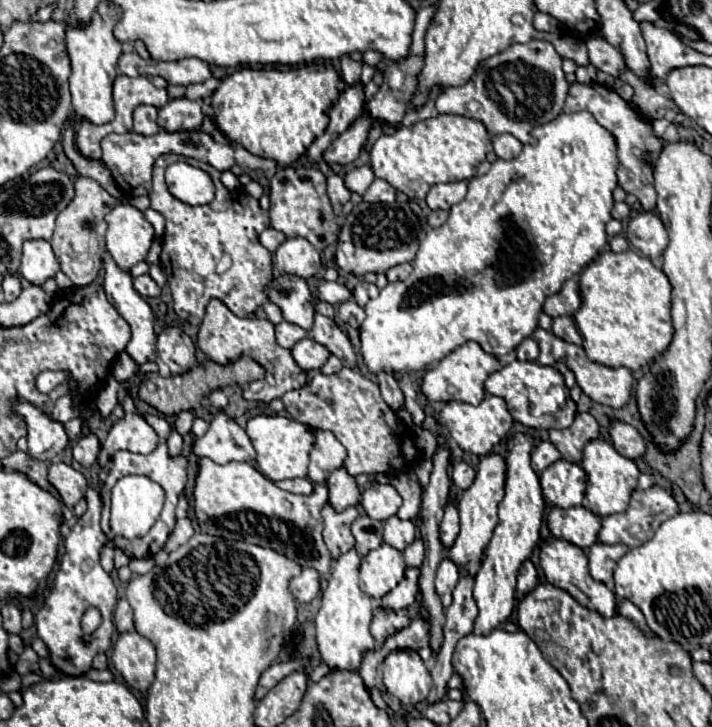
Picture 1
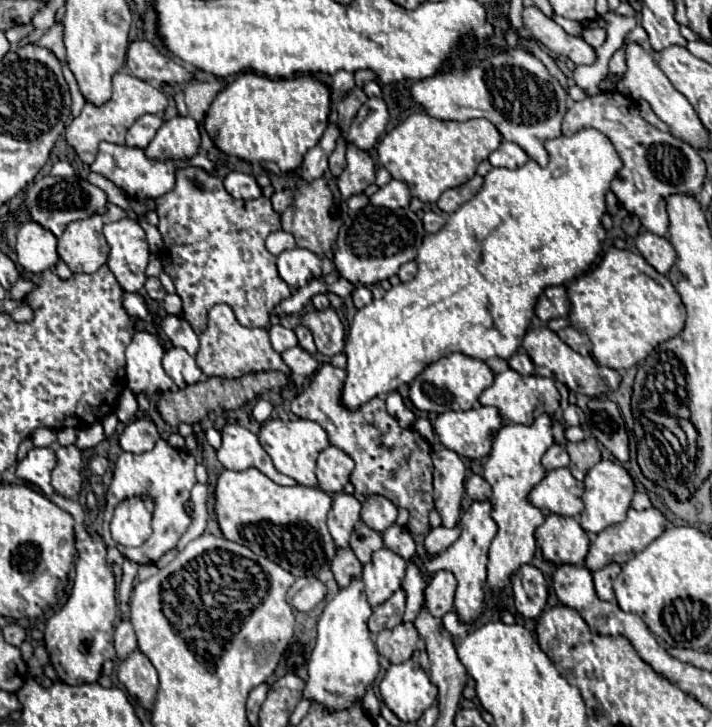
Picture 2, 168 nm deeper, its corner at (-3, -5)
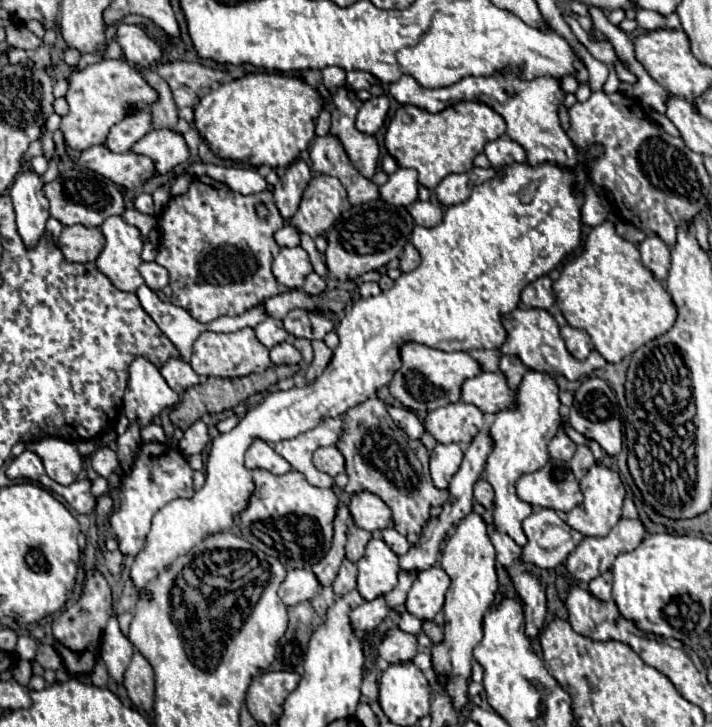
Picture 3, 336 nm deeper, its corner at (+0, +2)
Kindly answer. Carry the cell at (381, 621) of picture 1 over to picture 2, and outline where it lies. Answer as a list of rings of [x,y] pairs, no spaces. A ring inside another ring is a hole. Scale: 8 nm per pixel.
[[[399,623],[393,629],[383,629],[375,635],[375,645],[381,655],[387,655],[391,663],[403,663],[415,651],[419,641],[413,623]]]

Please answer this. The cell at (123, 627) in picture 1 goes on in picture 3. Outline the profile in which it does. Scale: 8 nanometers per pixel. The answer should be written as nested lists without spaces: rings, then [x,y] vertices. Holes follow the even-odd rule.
[[[112,616],[108,620],[108,626],[104,630],[104,640],[102,640],[102,646],[100,646],[100,658],[104,660],[110,678],[116,684],[122,684],[124,672],[126,672],[130,658],[132,658],[132,644],[120,632],[116,616]]]

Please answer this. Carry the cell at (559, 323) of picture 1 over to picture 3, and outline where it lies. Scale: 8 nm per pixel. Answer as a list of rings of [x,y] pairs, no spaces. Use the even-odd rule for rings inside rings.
[[[564,326],[562,330],[562,338],[566,342],[566,348],[568,352],[576,358],[576,360],[586,360],[590,350],[592,350],[592,342],[590,342],[590,336],[584,332],[584,330],[576,330],[572,326]]]

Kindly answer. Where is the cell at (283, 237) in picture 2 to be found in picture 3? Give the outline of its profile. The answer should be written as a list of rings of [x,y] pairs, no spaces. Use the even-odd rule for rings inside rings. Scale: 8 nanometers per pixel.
[[[286,224],[284,228],[280,228],[274,234],[274,238],[280,246],[300,246],[300,232],[292,224]]]

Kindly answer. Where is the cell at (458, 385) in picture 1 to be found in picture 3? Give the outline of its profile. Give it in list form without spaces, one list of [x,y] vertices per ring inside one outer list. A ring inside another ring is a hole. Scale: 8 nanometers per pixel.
[[[404,342],[400,346],[400,360],[402,360],[402,366],[394,372],[388,384],[388,390],[398,402],[402,402],[402,406],[414,412],[420,412],[420,410],[430,412],[434,408],[458,402],[462,382],[482,372],[480,364],[466,352],[442,352],[442,350],[422,346],[418,342]]]

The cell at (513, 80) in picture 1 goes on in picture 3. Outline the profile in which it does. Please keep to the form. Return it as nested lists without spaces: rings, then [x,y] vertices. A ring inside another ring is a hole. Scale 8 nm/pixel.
[[[512,70],[512,72],[498,72],[488,78],[466,76],[460,82],[446,88],[424,88],[412,76],[402,76],[398,82],[392,82],[388,86],[388,92],[400,104],[414,104],[432,114],[448,106],[454,106],[460,100],[484,102],[506,120],[508,124],[506,134],[524,148],[530,166],[538,166],[544,162],[552,162],[564,170],[574,170],[578,166],[578,150],[568,138],[568,134],[562,130],[558,120],[558,108],[564,100],[564,90],[560,88],[560,82],[550,76],[542,76],[538,80],[522,80],[518,76],[518,70]]]

